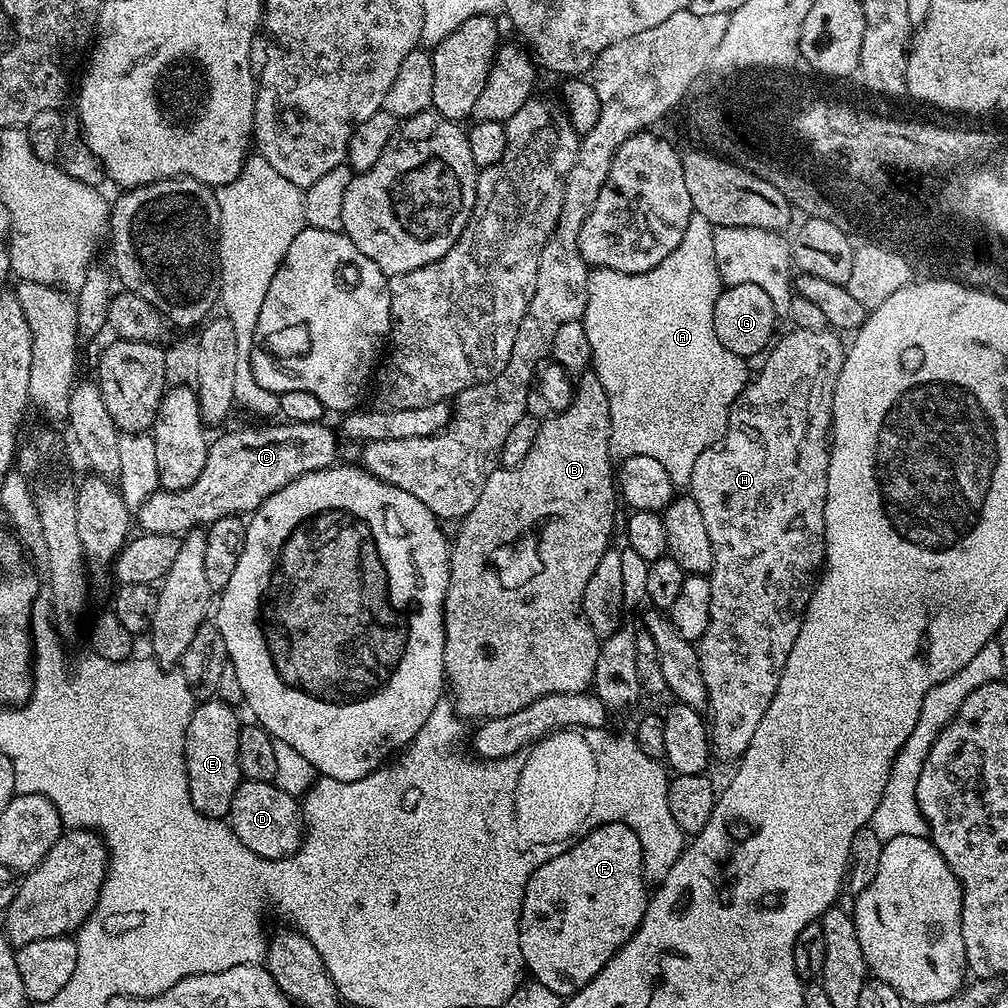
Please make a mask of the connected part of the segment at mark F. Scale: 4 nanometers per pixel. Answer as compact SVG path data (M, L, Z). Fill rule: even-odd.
M609 824L580 837L571 848L547 860L524 891L520 911L520 959L531 979L562 998L573 996L608 965L608 959L638 930L650 899L644 875L644 855L630 826Z

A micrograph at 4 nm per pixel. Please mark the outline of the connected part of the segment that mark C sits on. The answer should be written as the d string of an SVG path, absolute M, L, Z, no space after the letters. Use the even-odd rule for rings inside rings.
M268 422L265 428L244 428L241 432L224 432L208 445L206 466L202 466L202 474L194 486L181 492L157 490L147 496L139 508L135 509L134 520L140 523L139 531L149 536L183 537L197 526L207 526L227 516L251 514L266 502L275 492L280 492L291 480L297 480L311 472L333 467L336 460L337 433L327 428L324 422Z

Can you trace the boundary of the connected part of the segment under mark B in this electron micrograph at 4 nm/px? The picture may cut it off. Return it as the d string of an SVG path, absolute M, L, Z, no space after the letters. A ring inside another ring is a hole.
M589 370L589 371L587 371L587 372L585 372L585 373L584 373L584 375L583 375L583 376L581 376L581 377L579 377L579 379L577 379L577 380L576 380L576 381L575 381L575 384L574 384L574 391L573 391L573 392L572 392L572 393L571 393L571 396L570 396L570 399L569 399L569 401L568 401L568 408L567 408L567 410L566 410L566 411L564 411L564 412L562 412L562 413L559 413L559 414L552 414L552 415L549 415L549 417L550 417L550 418L549 418L549 420L548 420L548 421L547 421L547 420L546 420L546 419L545 419L545 420L544 420L544 421L543 421L543 423L541 423L541 426L540 426L540 429L539 429L539 430L538 430L538 438L534 438L534 446L533 446L533 447L532 447L532 449L531 449L531 450L530 450L530 454L526 454L526 458L522 458L522 462L518 462L518 466L514 466L514 467L513 467L513 468L506 468L506 467L503 467L503 466L497 466L497 467L495 467L495 468L493 468L493 470L492 470L492 472L491 472L491 474L489 474L489 476L488 476L488 477L487 477L487 478L486 478L486 486L482 486L482 498L478 498L478 502L474 502L474 510L470 510L470 511L469 511L469 512L467 512L467 513L466 513L466 514L465 514L465 515L464 515L464 519L463 519L463 520L461 520L461 521L459 521L459 524L458 524L458 527L457 527L457 528L460 528L460 529L458 529L458 530L457 530L457 532L456 532L456 540L455 540L455 536L454 536L454 543L453 543L453 544L452 544L452 545L451 545L451 548L450 548L450 567L449 567L449 570L448 570L448 589L447 589L447 590L446 590L446 594L445 594L445 595L444 595L444 674L445 674L445 677L446 677L446 684L447 684L447 687L448 687L448 688L449 688L449 689L450 689L450 692L451 692L451 688L452 688L452 692L453 692L453 694L452 694L452 693L451 693L451 695L452 695L452 696L453 696L453 697L454 697L454 707L455 707L455 709L456 709L456 711L457 711L457 713L459 713L459 715L460 715L460 716L461 716L461 717L464 717L464 716L480 716L480 717L479 717L479 718L495 718L495 717L498 717L498 716L509 716L509 715L510 715L510 714L514 714L514 713L515 713L515 712L517 712L517 711L518 711L518 710L522 710L522 709L523 709L523 708L525 708L525 707L526 707L526 706L530 706L530 705L531 705L531 704L532 704L532 703L534 703L534 701L535 701L535 700L537 700L537 699L538 699L538 698L542 698L542 697L543 697L543 696L545 696L545 695L546 695L546 694L554 694L554 693L555 693L555 692L587 692L587 691L589 691L589 688L590 688L590 685L591 685L591 684L592 684L592 679L593 679L593 678L594 678L594 674L595 674L595 673L596 673L596 663L597 663L597 662L598 662L598 654L599 654L599 653L600 653L600 646L601 646L601 641L600 641L600 640L599 640L599 639L598 639L598 638L597 638L597 636L596 636L596 635L595 635L595 634L594 634L594 630L590 630L590 622L586 622L586 614L585 614L585 613L584 613L584 591L585 591L585 590L586 590L586 582L590 582L590 574L594 574L594 570L595 570L595 569L596 569L596 567L598 567L598 561L599 561L599 560L600 560L600 559L601 559L601 558L602 558L602 554L606 554L606 553L607 553L607 552L608 552L608 550L609 550L609 547L610 547L610 545L611 545L611 544L612 544L612 543L613 543L613 540L612 540L612 511L614 511L614 510L615 510L615 508L616 508L616 504L617 504L617 505L618 505L618 484L617 484L617 481L616 481L616 480L615 480L615 479L614 479L614 461L613 461L613 458L612 458L612 455L611 455L611 454L610 454L610 430L611 430L611 429L612 429L612 423L611 423L611 422L610 422L610 402L609 402L609 401L608 401L608 399L607 399L607 398L606 398L606 390L605 390L605 389L604 389L604 387L603 387L603 386L602 386L602 382L601 382L601 381L600 381L600 379L599 379L599 378L598 378L598 377L597 377L597 376L596 376L596 373L595 373L595 371L592 371L592 370ZM536 562L540 562L540 658L526 658L526 642L520 642L520 576L536 576Z

